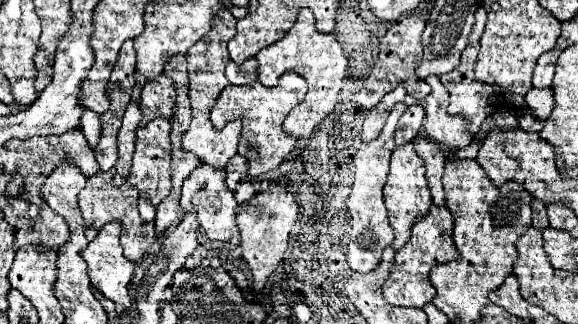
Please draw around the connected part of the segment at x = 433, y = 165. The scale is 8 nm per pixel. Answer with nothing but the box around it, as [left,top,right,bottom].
[414,138,446,206]

